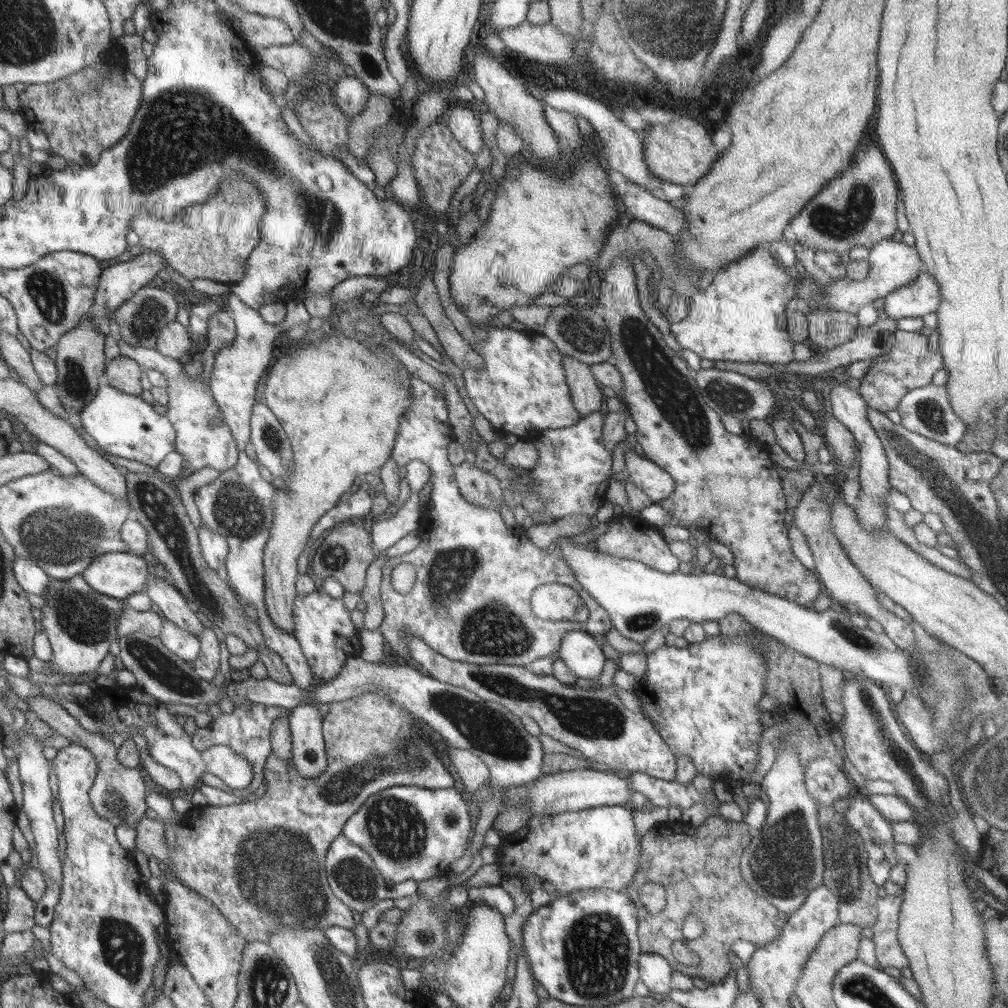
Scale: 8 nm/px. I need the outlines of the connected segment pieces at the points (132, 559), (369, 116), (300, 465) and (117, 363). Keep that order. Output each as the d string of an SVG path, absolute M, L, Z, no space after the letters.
M107 552L95 558L81 576L93 590L115 600L125 600L129 594L137 594L147 588L151 562L153 560L149 556Z
M369 96L365 102L365 110L361 114L355 114L347 128L347 150L353 154L355 160L363 160L369 152L367 136L379 128L389 124L393 114L393 102L387 96Z
M329 330L331 336L325 334L325 340L317 344L303 344L295 350L283 350L277 360L271 364L271 370L265 376L263 402L265 408L271 408L273 416L287 432L287 440L291 442L291 452L295 452L295 464L289 478L283 478L287 484L287 492L275 490L275 498L271 500L271 510L275 512L271 524L271 536L265 546L263 566L265 566L265 606L267 616L283 630L283 634L293 636L295 632L295 598L297 598L297 570L295 560L303 554L307 540L311 536L311 528L315 522L327 514L327 510L335 510L335 502L339 494L343 494L355 476L369 474L379 466L385 466L393 448L395 438L399 436L399 418L411 406L411 392L407 380L407 368L399 364L395 356L387 352L385 346L371 348L359 340L345 336L339 330Z
M119 356L119 358L109 360L105 376L107 376L105 382L119 392L125 392L125 394L131 394L131 396L141 396L143 394L141 368L131 358Z

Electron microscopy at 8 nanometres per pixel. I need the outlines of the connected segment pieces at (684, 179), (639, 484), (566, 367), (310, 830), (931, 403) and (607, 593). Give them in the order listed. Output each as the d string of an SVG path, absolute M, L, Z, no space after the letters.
M673 114L673 120L667 126L645 126L641 130L645 138L641 138L645 150L643 150L643 162L649 166L649 170L661 178L663 182L673 182L677 186L693 186L697 184L705 174L709 174L713 162L719 158L715 146L711 144L711 134L705 126L699 122Z
M625 450L623 458L625 458L625 470L619 478L623 478L623 482L625 480L631 482L653 504L667 500L667 496L675 490L673 478L655 462L641 458L639 454L635 454L631 450Z
M563 356L561 368L563 368L565 384L571 394L573 408L577 410L577 418L581 420L591 412L599 412L605 396L601 396L601 386L593 380L589 366L571 356Z
M367 690L361 696L343 700L343 702L331 702L329 704L329 712L327 716L323 716L323 740L325 740L325 754L327 754L327 770L321 772L319 778L303 778L295 764L293 764L293 756L287 758L287 762L279 760L277 754L271 752L271 756L267 758L267 764L263 768L263 780L265 780L265 792L263 796L259 796L253 802L243 802L243 804L231 804L231 806L193 806L183 822L179 824L179 828L175 830L175 846L169 848L165 844L167 850L167 858L169 864L173 868L173 876L175 880L179 880L181 884L185 884L187 888L191 888L193 892L197 892L201 898L205 898L207 902L211 902L215 906L215 910L227 920L227 924L231 924L245 940L249 942L271 942L273 934L277 934L279 930L283 930L285 926L291 928L319 928L325 930L329 926L341 926L347 930L355 928L355 920L351 916L351 908L347 908L347 904L343 904L341 900L335 898L335 892L331 890L331 882L327 882L327 852L331 850L331 842L335 842L335 838L339 834L343 834L343 826L347 824L347 820L357 814L363 806L363 802L367 798L371 798L371 794L379 794L381 790L387 790L391 786L419 786L419 788L429 788L429 790L439 790L439 788L453 788L453 778L451 774L445 770L445 766L439 762L439 758L433 754L433 748L429 744L425 744L425 740L419 736L423 734L427 726L409 710L393 704L383 690Z
M923 386L923 388L915 388L911 392L907 392L899 406L897 406L899 418L901 418L901 426L913 434L919 434L927 440L939 442L943 446L955 446L957 442L961 442L963 434L967 432L967 428L961 424L959 418L955 418L955 412L949 406L949 398L947 398L947 390L945 386Z
M557 538L557 554L565 560L567 568L575 574L575 580L579 586L593 596L593 600L609 614L611 626L627 640L633 640L635 644L643 644L653 632L661 630L661 626L671 624L675 620L691 620L693 624L701 624L703 620L719 620L729 614L739 614L743 620L747 620L753 628L759 630L759 634L769 636L795 652L815 660L817 664L827 664L843 672L845 676L859 676L867 678L869 682L881 684L881 686L899 686L903 692L915 692L915 676L911 672L911 654L901 650L899 646L891 644L891 640L885 634L877 634L869 628L857 628L849 622L851 610L845 606L835 606L825 612L815 612L803 606L797 606L795 602L789 602L779 596L771 596L767 592L749 588L747 584L735 580L735 578L725 578L725 574L715 572L715 574L701 574L701 576L691 576L691 574L661 574L659 570L653 570L641 562L625 560L625 558L615 558L605 552L593 552L585 546L577 546L569 538Z

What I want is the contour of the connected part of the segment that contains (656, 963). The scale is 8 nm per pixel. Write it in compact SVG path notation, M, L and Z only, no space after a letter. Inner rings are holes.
M641 954L637 958L639 982L651 990L651 994L667 996L671 992L671 966L659 954Z

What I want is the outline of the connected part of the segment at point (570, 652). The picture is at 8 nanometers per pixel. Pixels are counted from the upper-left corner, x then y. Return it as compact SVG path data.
M577 628L575 632L567 632L561 638L559 660L563 660L567 668L577 674L577 678L593 680L601 674L603 662L607 658L603 658L601 642Z

